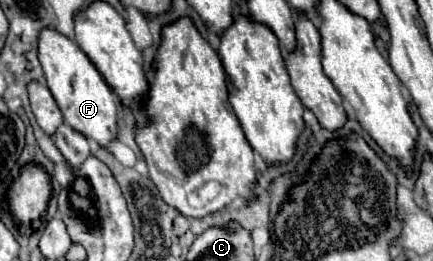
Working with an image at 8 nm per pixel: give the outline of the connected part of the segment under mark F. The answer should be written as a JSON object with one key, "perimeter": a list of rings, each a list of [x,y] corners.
{"perimeter":[[[55,28],[39,30],[39,46],[37,56],[41,68],[45,72],[47,86],[63,112],[65,124],[73,130],[97,140],[101,146],[111,142],[117,136],[117,102],[113,98],[113,90],[99,74],[89,56],[67,36],[57,32]]]}

